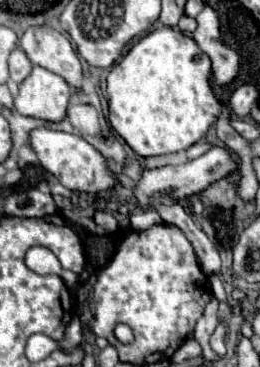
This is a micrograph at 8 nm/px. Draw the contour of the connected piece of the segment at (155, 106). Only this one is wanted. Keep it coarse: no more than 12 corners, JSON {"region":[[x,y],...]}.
{"region":[[171,27],[107,77],[141,157],[189,149],[221,109],[209,57]]}

